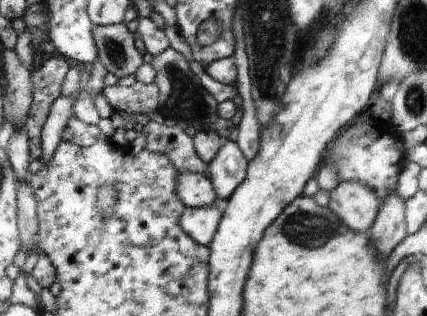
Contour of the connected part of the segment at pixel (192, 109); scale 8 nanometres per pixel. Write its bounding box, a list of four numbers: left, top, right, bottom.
[148,47,236,142]

